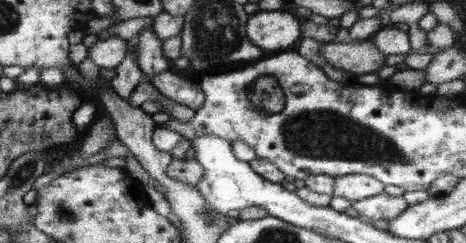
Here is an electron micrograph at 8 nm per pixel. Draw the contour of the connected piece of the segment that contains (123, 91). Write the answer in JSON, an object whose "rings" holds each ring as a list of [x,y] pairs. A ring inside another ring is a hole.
{"rings":[[[127,41],[127,55],[114,68],[114,75],[110,78],[113,91],[126,101],[130,98],[130,94],[134,92],[136,86],[141,82],[145,82],[145,76],[135,60],[134,43]]]}

